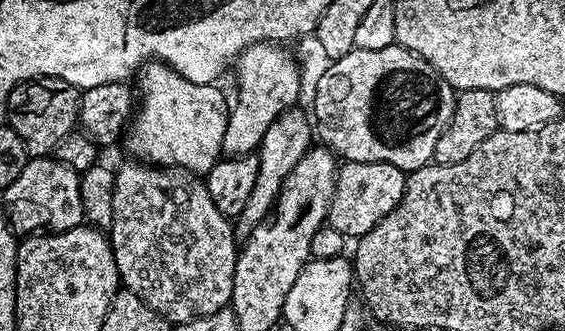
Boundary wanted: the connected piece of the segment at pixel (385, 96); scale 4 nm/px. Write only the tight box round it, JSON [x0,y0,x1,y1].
[313,45,457,173]

